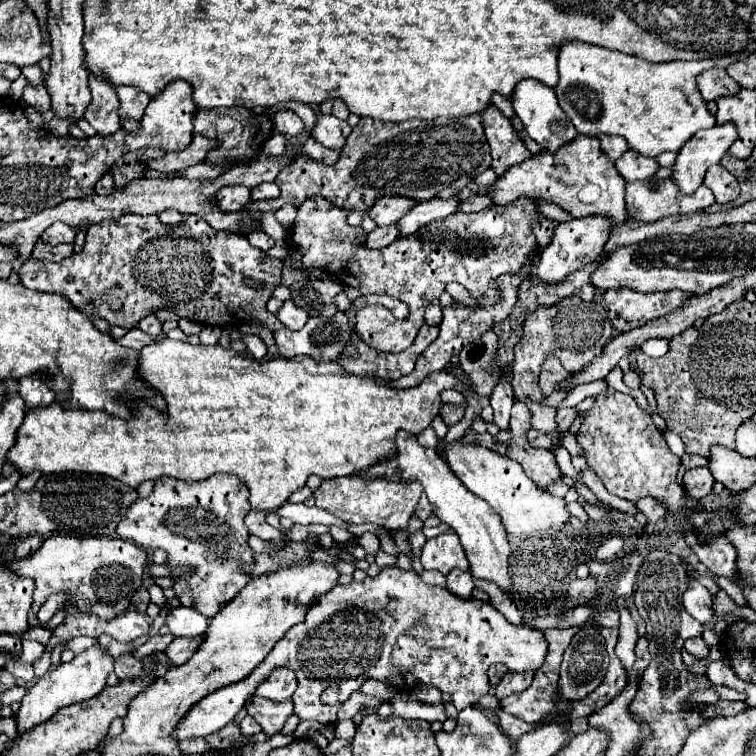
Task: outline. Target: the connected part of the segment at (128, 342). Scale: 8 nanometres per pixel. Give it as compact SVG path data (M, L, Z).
M132 328L126 336L122 336L122 338L114 338L120 346L124 346L124 348L132 348L132 350L140 350L142 346L146 346L146 344L150 344L150 342L156 342L158 338L150 338L148 334L144 334L142 330L138 330L138 328Z

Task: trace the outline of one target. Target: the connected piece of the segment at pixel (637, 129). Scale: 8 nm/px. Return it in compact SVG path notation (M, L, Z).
M568 40L558 46L560 80L554 92L580 134L620 134L628 140L630 150L644 156L658 156L666 150L678 152L698 130L716 124L698 92L696 76L708 68L727 68L720 58L650 64L636 56Z

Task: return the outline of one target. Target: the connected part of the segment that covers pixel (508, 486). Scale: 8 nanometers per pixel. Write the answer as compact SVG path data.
M468 428L460 440L442 442L440 454L450 464L450 468L460 478L460 482L468 490L472 490L478 498L486 500L496 514L500 514L508 536L522 536L522 534L542 536L546 532L560 530L562 524L566 524L570 518L564 500L536 488L536 484L524 474L518 462L480 446L476 436L478 434L472 428Z

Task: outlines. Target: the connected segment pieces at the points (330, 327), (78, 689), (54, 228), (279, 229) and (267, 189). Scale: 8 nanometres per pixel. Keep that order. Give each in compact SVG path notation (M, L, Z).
M336 312L334 316L330 318L324 318L324 316L312 316L308 318L306 326L302 330L288 330L288 328L282 328L278 332L274 332L274 338L276 338L276 346L278 346L278 352L286 358L292 358L292 356L308 356L312 358L314 362L332 362L332 360L340 360L340 354L352 344L352 330L350 330L350 324L348 324L348 316L344 312Z
M94 644L92 648L84 650L82 654L78 654L72 662L68 664L60 664L58 668L52 668L48 674L44 674L24 696L20 710L14 714L16 724L18 724L18 734L22 736L24 732L32 730L34 726L50 720L60 708L70 706L74 702L84 702L94 698L106 684L106 676L112 672L112 658L108 654L102 652L102 648L98 644Z
M54 222L54 224L46 230L46 234L42 234L42 240L48 242L48 244L52 244L52 246L56 246L56 244L60 244L60 242L64 242L64 244L74 244L76 234L82 232L84 228L86 228L84 224L80 224L80 226L66 226L64 222Z
M273 213L265 214L261 219L261 229L266 232L275 242L283 242L285 233L283 227L278 223Z
M264 182L250 190L252 200L264 200L264 198L276 198L280 194L280 188L274 182Z

